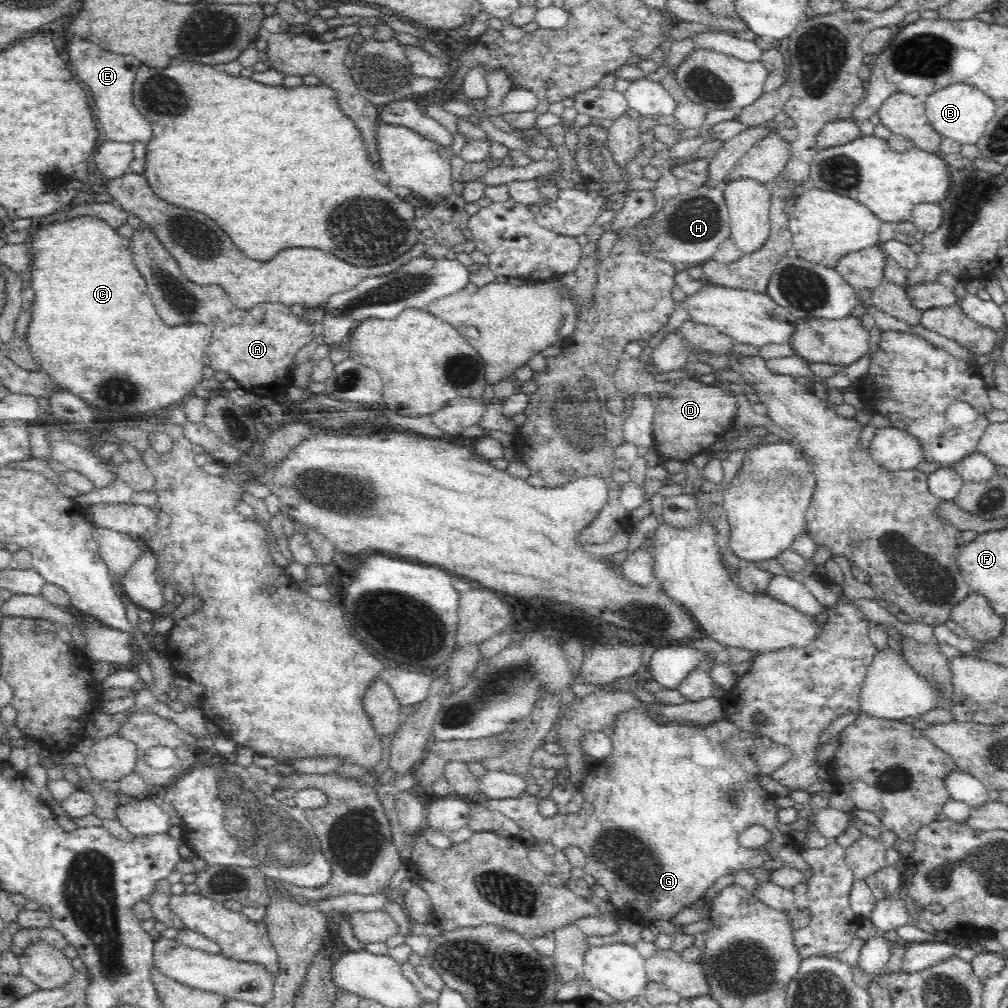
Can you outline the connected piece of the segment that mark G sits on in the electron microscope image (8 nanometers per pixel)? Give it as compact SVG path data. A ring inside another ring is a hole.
M644 707L632 708L617 713L615 716L617 718L614 727L612 727L613 734L611 737L612 753L607 758L590 765L588 775L576 786L583 800L577 801L574 807L568 809L562 815L545 819L538 813L537 800L522 795L518 798L488 799L487 808L501 812L513 821L516 829L528 830L536 839L552 843L558 851L562 851L565 846L578 846L578 848L581 848L585 854L586 864L583 868L585 874L590 874L597 880L597 884L601 884L602 892L608 893L611 904L621 916L643 926L647 926L654 920L674 919L675 914L678 914L684 906L692 904L694 900L698 900L700 896L703 896L706 890L716 882L716 878L720 878L724 874L732 874L737 870L742 870L742 868L749 870L758 866L763 866L768 871L782 868L782 866L789 866L799 871L808 868L809 864L800 854L800 844L794 841L790 834L782 834L776 829L778 806L774 803L774 796L756 781L756 775L771 775L782 768L794 756L790 748L774 743L772 739L766 736L762 737L755 730L752 730L752 732L742 731L726 719L718 720L708 727L700 727L686 721L658 720L652 717ZM756 824L764 826L770 832L771 840L766 845L760 846L760 848L740 846L738 843L739 835L748 826Z

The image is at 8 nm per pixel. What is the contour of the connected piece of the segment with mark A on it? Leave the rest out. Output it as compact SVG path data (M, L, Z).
M144 224L127 246L134 264L148 284L154 306L166 324L176 326L184 322L200 322L211 328L210 344L202 354L205 366L230 374L230 378L246 392L273 400L292 386L294 357L316 337L304 315L292 313L288 306L280 302L256 304L250 310L236 308L221 286L202 286L188 280L179 270L174 257Z

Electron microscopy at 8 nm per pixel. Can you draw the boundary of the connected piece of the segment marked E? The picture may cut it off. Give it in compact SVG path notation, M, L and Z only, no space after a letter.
M77 34L68 44L68 56L78 80L88 92L92 92L93 116L100 126L102 138L131 143L138 141L146 145L152 138L152 127L132 102L134 76L142 64L134 56L108 52Z

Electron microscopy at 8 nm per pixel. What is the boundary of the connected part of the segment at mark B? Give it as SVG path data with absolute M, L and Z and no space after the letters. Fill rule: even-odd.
M956 83L927 96L925 111L931 126L943 138L949 138L964 145L976 144L982 138L988 123L994 118L996 103L996 100L976 86Z

